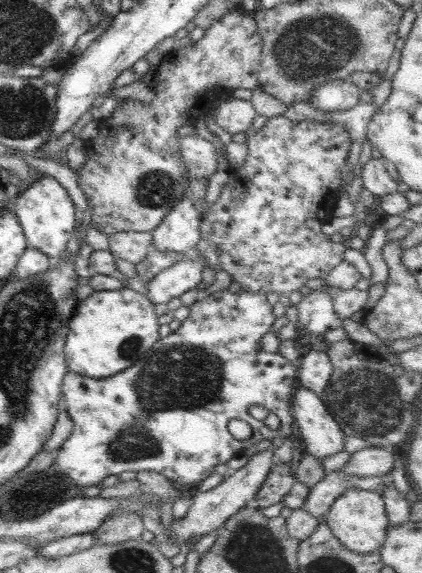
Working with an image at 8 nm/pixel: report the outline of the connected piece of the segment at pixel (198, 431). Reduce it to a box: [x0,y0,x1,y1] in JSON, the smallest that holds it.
[53,289,297,490]

